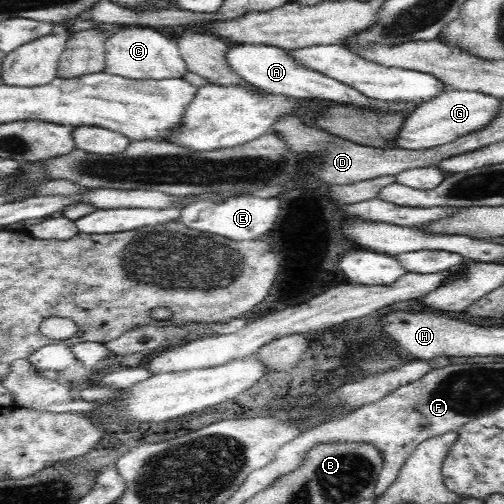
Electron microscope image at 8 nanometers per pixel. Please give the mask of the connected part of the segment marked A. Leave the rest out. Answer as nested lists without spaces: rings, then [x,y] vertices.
[[[227,42],[225,54],[226,65],[232,72],[243,78],[247,84],[257,86],[266,93],[284,94],[288,97],[298,98],[323,98],[324,100],[335,100],[344,105],[354,105],[364,109],[376,109],[376,111],[396,111],[410,116],[418,104],[413,102],[384,102],[364,96],[355,88],[340,82],[334,78],[314,71],[292,57],[290,51],[274,45],[260,45],[250,43]]]

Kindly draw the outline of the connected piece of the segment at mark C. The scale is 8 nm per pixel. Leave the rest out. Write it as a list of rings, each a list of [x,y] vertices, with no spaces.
[[[118,25],[105,42],[104,72],[131,79],[163,79],[184,77],[186,62],[182,59],[176,40],[167,38],[154,27]]]

